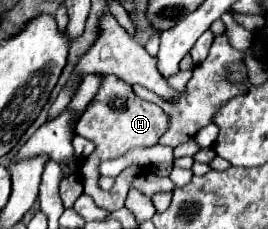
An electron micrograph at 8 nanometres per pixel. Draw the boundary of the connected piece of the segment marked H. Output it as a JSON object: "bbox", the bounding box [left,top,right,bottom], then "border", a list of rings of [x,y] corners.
{"bbox":[76,75,168,211],"border":[[[104,75],[104,87],[100,87],[100,93],[96,93],[96,97],[90,101],[86,113],[80,117],[80,121],[76,123],[76,135],[88,139],[94,143],[94,151],[84,157],[80,161],[78,167],[78,175],[82,179],[84,185],[84,193],[90,195],[94,199],[94,203],[102,209],[108,211],[116,211],[120,207],[124,207],[128,189],[132,187],[134,179],[138,179],[140,175],[144,175],[146,167],[144,165],[130,165],[128,169],[124,169],[116,179],[110,191],[104,191],[100,187],[100,163],[106,159],[118,159],[122,155],[126,155],[130,149],[136,147],[152,147],[158,143],[158,139],[166,133],[168,129],[168,115],[154,103],[148,103],[140,97],[136,97],[130,89],[128,83],[124,83],[120,77],[116,75]]]}

